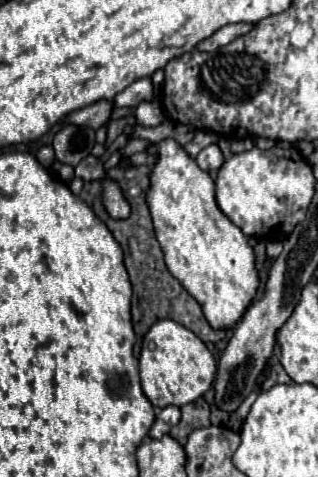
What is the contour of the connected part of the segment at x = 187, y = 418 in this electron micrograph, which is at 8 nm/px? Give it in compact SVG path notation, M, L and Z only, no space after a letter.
M197 400L197 402L185 404L185 406L181 408L181 414L183 414L183 416L181 416L181 422L171 428L171 436L173 436L181 446L187 444L187 436L191 434L191 430L211 426L211 422L209 422L209 404L207 404L205 400Z

